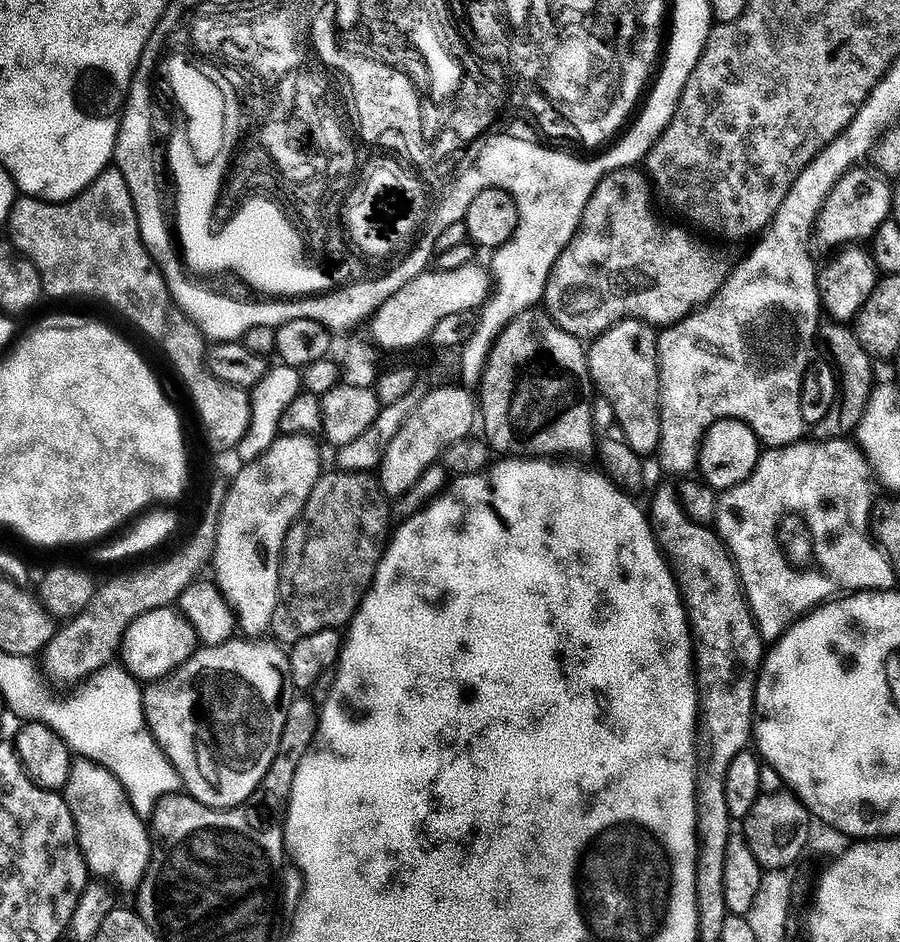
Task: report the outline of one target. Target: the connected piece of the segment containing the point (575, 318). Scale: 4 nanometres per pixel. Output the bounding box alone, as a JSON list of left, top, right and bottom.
[542,170,730,338]

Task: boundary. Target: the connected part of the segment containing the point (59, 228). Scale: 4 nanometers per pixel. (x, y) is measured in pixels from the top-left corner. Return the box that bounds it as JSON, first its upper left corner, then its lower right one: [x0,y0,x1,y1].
[10,166,170,338]

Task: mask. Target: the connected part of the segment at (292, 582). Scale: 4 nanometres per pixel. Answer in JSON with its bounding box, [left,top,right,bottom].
[280,470,394,637]

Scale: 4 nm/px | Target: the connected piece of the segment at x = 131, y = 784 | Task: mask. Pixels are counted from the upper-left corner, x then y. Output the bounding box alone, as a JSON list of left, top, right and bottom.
[46,666,182,818]

